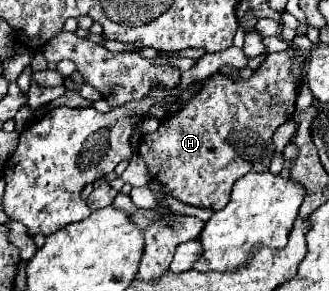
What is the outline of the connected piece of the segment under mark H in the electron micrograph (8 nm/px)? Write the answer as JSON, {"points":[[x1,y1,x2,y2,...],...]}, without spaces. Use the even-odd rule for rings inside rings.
{"points":[[287,49,279,53,267,53,265,61,249,79,233,81,219,73,213,73,211,77,203,79,199,87,201,91,197,91,185,107,181,107,175,113,169,113,155,133,141,137,139,155,147,163,151,177,157,179,161,185,169,187,171,195,187,205,207,207,211,211,223,209,229,203,231,187,237,179,241,179,249,171,269,169,271,157,275,153,273,133,279,125,291,119,295,111,295,99,303,83,291,73,293,59,301,59,305,63,305,55,301,51]]}

